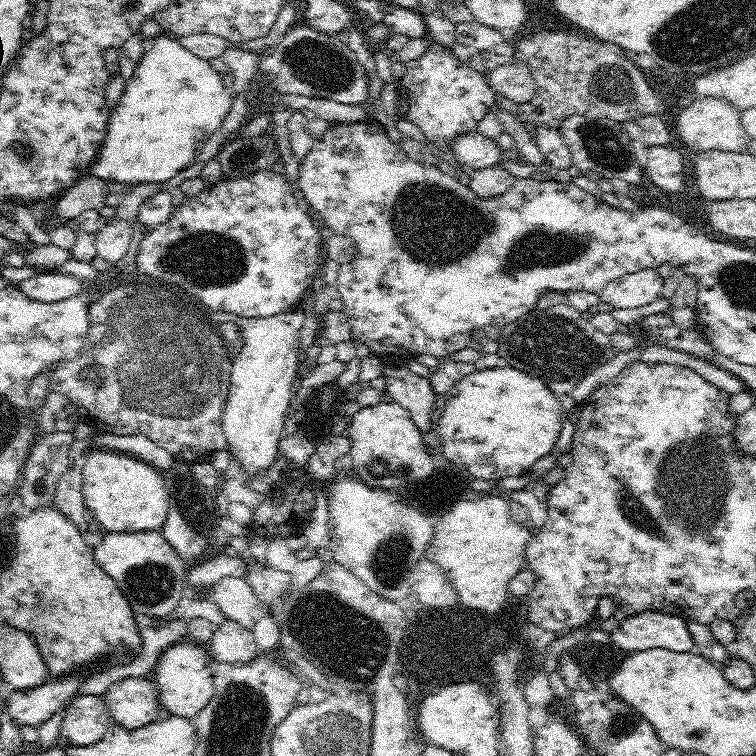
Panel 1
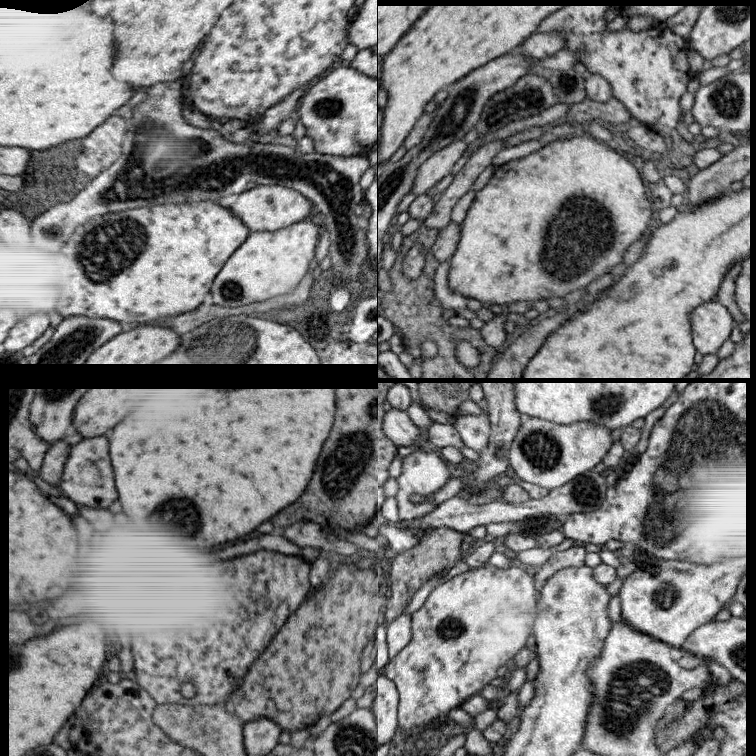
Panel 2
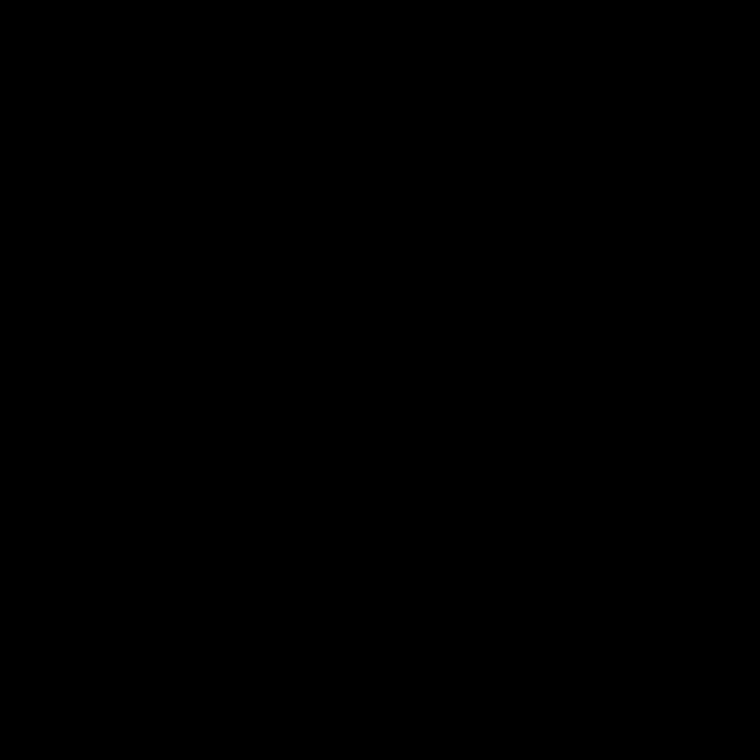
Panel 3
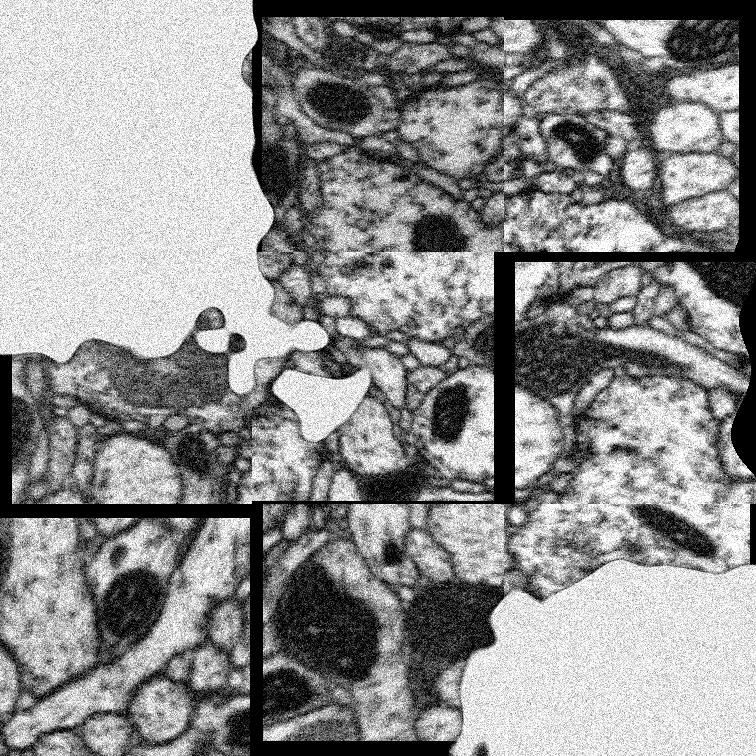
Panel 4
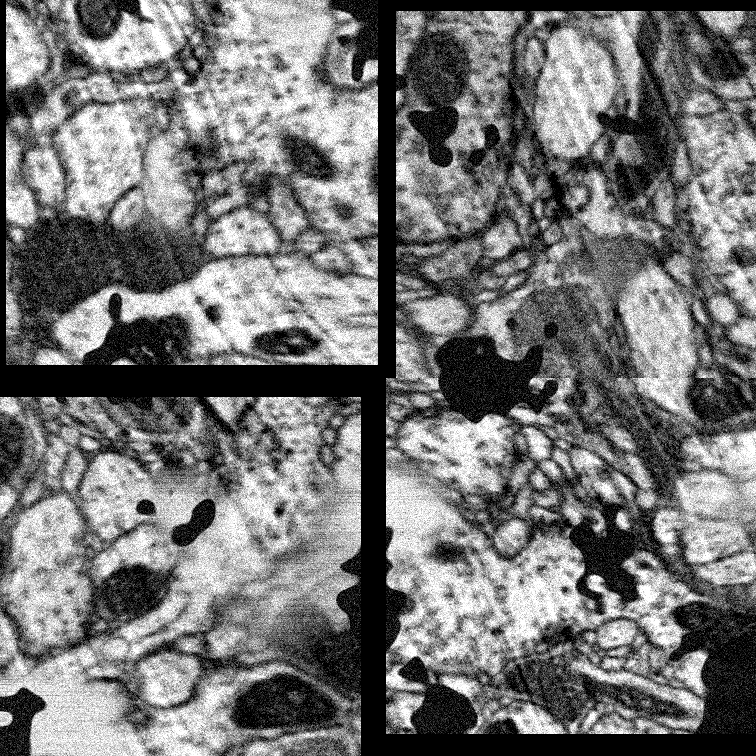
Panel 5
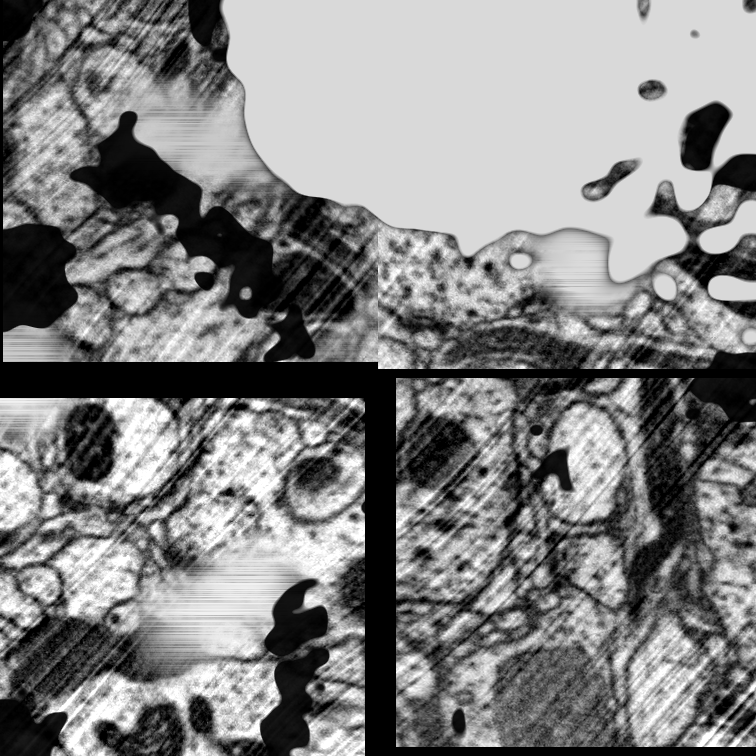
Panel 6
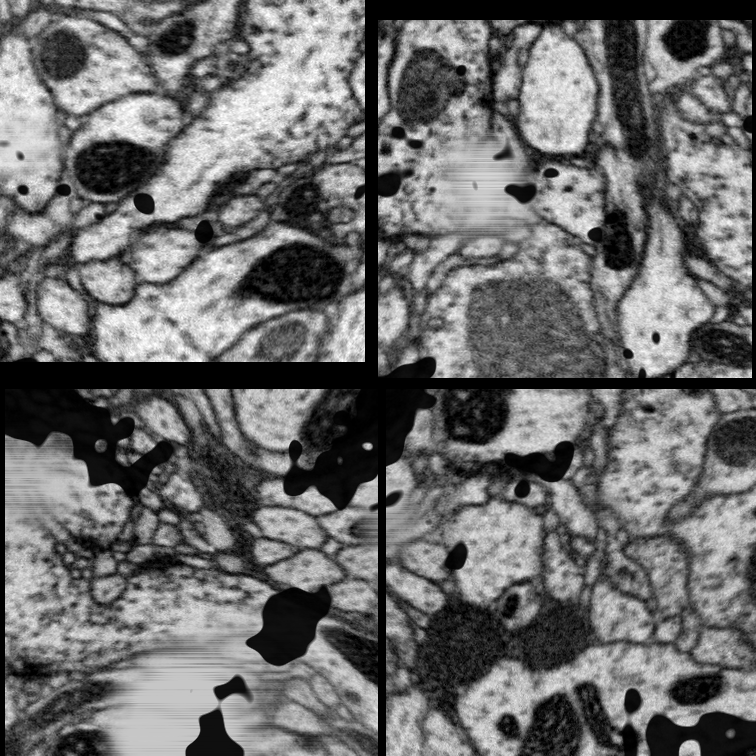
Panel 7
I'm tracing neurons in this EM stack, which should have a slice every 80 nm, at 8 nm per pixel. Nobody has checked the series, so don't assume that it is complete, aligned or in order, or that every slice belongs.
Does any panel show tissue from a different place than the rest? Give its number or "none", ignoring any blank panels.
2

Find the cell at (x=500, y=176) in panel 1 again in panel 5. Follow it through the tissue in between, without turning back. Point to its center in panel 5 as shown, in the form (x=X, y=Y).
(x=510, y=537)

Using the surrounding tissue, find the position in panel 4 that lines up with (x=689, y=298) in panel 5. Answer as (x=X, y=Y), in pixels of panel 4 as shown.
(x=302, y=294)

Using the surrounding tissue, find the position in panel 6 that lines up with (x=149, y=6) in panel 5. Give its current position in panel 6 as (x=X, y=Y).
(x=138, y=440)

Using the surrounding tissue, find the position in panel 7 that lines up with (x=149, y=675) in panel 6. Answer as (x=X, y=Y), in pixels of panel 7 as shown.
(x=545, y=670)

